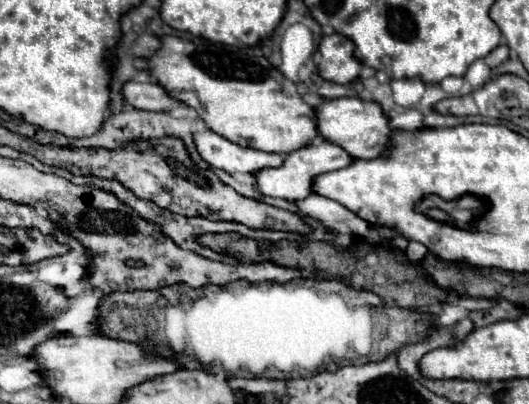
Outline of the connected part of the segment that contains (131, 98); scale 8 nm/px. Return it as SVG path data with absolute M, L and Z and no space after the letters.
M126 81L122 85L122 97L128 107L146 109L146 111L164 111L164 109L172 109L180 105L178 101L170 99L168 93L156 83Z

